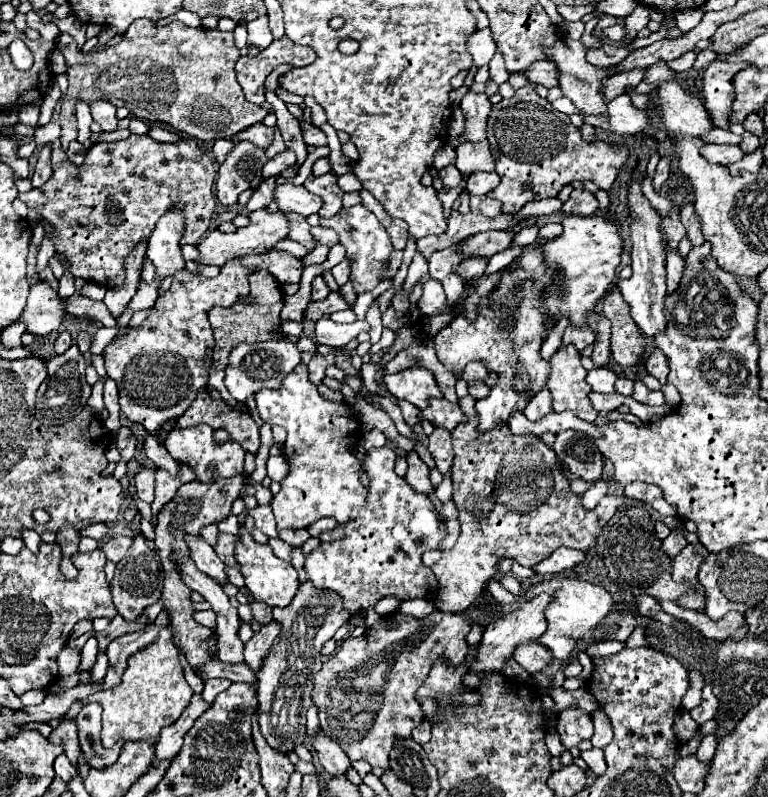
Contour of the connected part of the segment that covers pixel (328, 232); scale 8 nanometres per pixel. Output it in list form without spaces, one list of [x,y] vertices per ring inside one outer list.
[[[317,225],[317,227],[313,227],[313,237],[315,237],[315,241],[319,243],[319,245],[329,245],[329,248],[338,244],[340,242],[338,234],[332,229],[325,229],[325,227],[321,227],[321,225]]]

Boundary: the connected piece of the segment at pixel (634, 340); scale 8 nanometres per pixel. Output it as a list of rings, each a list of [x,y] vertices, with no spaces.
[[[613,287],[603,301],[603,315],[607,317],[607,313],[611,321],[611,355],[621,367],[631,367],[643,353],[645,339],[631,319],[627,301],[617,287]]]

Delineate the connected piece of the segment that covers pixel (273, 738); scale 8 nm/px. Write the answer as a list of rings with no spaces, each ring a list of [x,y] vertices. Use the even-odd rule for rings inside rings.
[[[311,581],[299,585],[295,599],[287,607],[275,607],[275,619],[281,623],[281,633],[275,639],[269,655],[263,659],[263,667],[259,669],[259,725],[261,733],[271,743],[271,747],[283,749],[283,753],[291,751],[295,745],[305,741],[307,729],[307,709],[313,705],[313,675],[321,667],[321,647],[329,641],[335,631],[349,621],[347,611],[343,611],[342,599],[335,591],[317,589]]]

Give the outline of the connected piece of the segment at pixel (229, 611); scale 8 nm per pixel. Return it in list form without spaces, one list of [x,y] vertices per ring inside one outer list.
[[[183,559],[179,563],[179,571],[183,571],[183,579],[187,587],[195,589],[205,597],[205,601],[211,603],[211,609],[217,613],[217,627],[215,627],[215,647],[217,647],[217,659],[223,663],[243,663],[243,641],[239,639],[237,631],[241,627],[241,619],[237,615],[237,609],[231,605],[225,591],[207,575],[203,575],[191,559]]]

